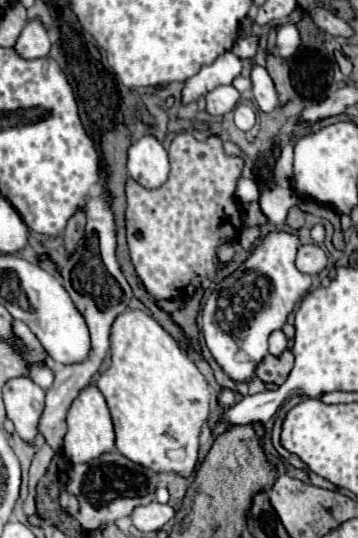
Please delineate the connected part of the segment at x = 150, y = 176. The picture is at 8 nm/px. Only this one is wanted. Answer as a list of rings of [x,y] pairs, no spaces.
[[[154,136],[140,138],[128,150],[128,174],[144,188],[160,188],[168,180],[168,154]]]

